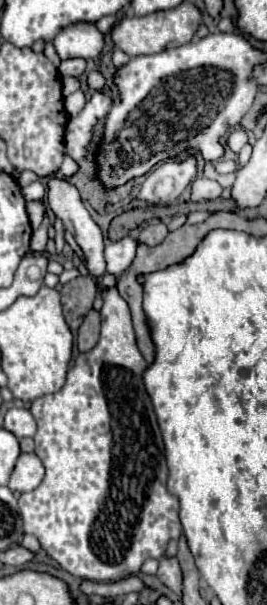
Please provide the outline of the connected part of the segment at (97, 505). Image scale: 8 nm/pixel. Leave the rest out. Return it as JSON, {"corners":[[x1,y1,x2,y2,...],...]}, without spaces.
{"corners":[[115,288,105,292,105,302,101,308,101,338,97,342,97,346,91,352,79,354,73,368,67,374,67,382,65,386,57,392,57,394,47,394,37,398,31,404,31,414,37,420,37,434,35,434,35,454,41,458,43,466,45,466,45,478,43,482,37,486,37,490,25,492,19,496,19,508,21,508,21,516,23,516,23,530,25,534,33,534,39,538,41,548,69,574,85,578,85,580,97,580,97,582,115,582,115,580,123,580,131,574,137,574,141,564,147,558,161,558,169,540,179,540,179,536,183,534,181,522,179,522,179,500,177,496,169,494,167,490,167,464,165,464,165,448,163,448,163,440,161,440,161,432,159,432,159,424,153,412,153,404,149,400,149,394,145,392,143,386,143,372,147,368,147,362,143,360,137,344,135,344,135,332,131,326,131,314,127,308,127,302,117,294]]}

